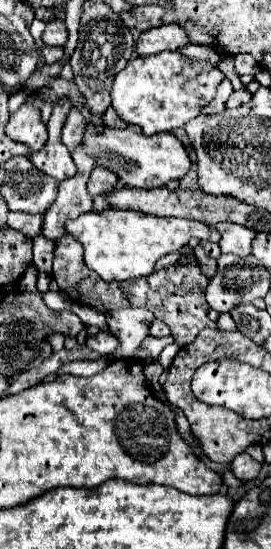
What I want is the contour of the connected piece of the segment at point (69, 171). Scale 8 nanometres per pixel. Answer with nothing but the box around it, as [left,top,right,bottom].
[30,96,76,182]

